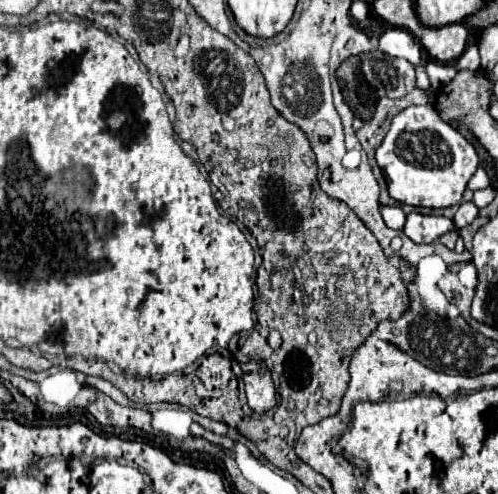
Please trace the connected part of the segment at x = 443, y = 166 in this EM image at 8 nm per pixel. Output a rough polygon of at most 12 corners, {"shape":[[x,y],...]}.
{"shape":[[428,102],[376,162],[396,202],[460,204],[478,154]]}

